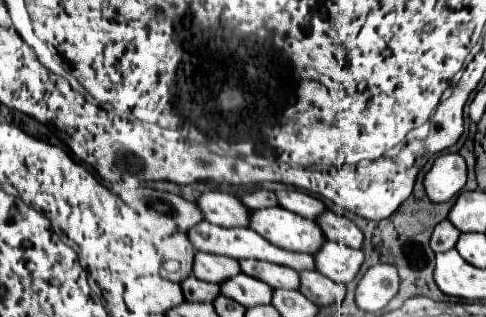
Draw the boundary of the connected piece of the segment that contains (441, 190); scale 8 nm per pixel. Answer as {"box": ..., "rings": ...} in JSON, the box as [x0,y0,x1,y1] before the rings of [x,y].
{"box":[424,153,466,201],"rings":[[[458,153],[440,155],[424,177],[424,187],[430,201],[450,201],[466,185],[466,175],[466,161]]]}

